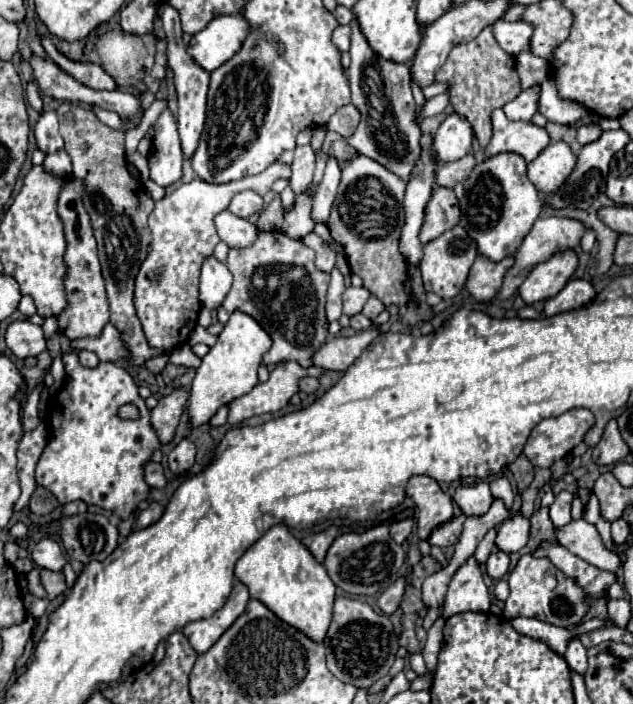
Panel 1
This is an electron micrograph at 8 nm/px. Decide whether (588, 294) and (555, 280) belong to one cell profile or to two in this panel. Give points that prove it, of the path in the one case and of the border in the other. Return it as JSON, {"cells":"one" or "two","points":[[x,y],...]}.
{"cells":"two","points":[[542,305],[545,301],[550,300],[550,298],[554,298],[554,296],[557,296],[566,287],[566,284],[574,277]]}

